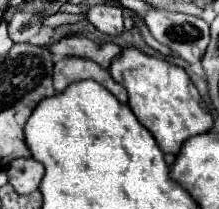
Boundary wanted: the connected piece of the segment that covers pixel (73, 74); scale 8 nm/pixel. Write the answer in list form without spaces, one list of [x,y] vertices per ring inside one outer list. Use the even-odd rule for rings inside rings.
[[[67,56],[59,62],[55,62],[53,68],[53,84],[57,92],[63,92],[71,82],[75,80],[95,80],[99,84],[103,84],[115,98],[119,98],[119,102],[127,102],[127,92],[123,86],[119,86],[111,74],[107,70],[103,70],[99,64],[87,60],[87,58],[79,58],[79,56]]]

